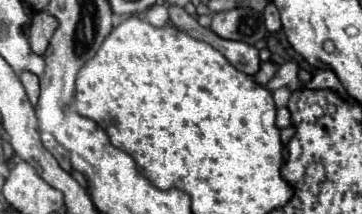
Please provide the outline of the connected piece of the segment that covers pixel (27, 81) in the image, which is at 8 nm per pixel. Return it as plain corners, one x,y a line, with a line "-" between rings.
22,71
20,73
20,81
22,81
24,89
26,89
26,95
28,95
30,103
36,107
38,105
38,97
40,97
40,81
38,81
38,77
34,73
30,73
30,71

